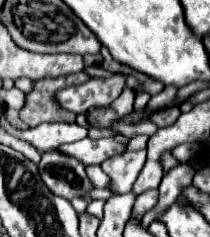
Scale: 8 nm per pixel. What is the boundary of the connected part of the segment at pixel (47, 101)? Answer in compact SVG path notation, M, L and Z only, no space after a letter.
M86 72L72 74L72 76L58 76L58 78L44 78L36 80L32 90L26 94L24 106L20 110L20 120L26 122L30 128L38 126L42 122L74 122L74 114L68 110L62 110L54 100L54 92L82 84L90 76Z

